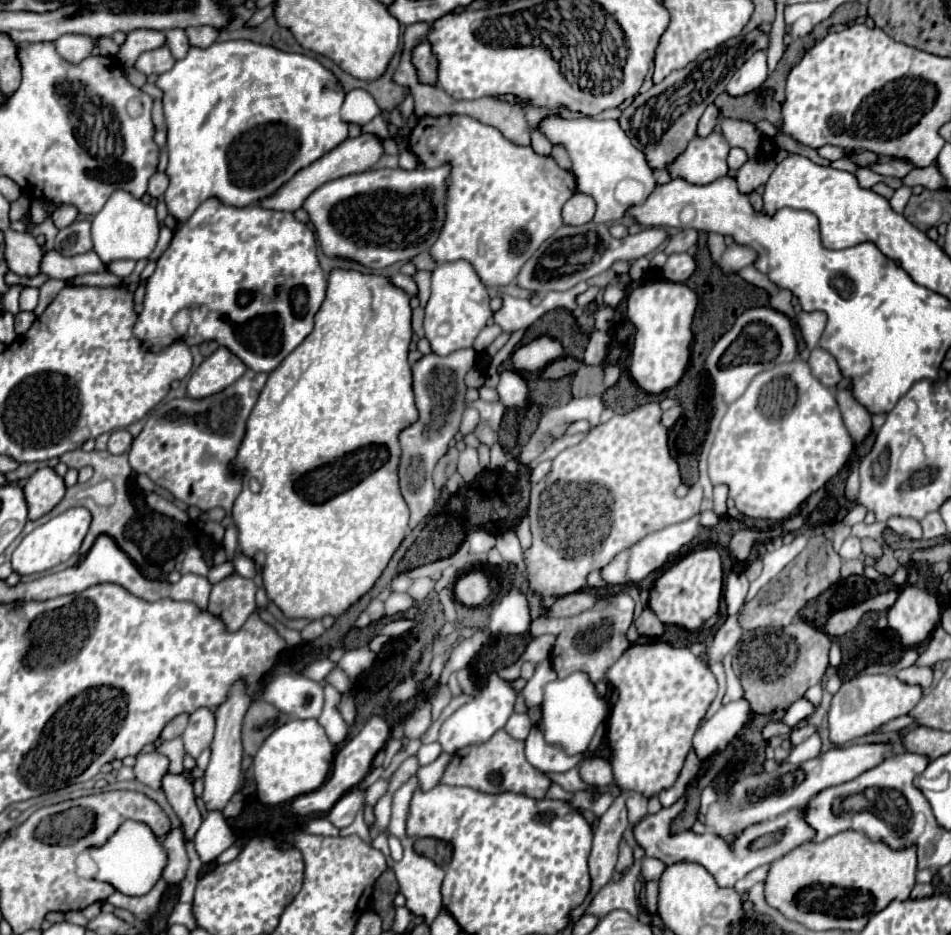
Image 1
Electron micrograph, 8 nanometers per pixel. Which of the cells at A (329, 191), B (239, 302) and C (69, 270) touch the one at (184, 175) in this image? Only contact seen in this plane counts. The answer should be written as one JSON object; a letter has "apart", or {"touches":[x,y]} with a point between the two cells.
{"A":"apart","B":{"touches":[221,201]},"C":"apart"}

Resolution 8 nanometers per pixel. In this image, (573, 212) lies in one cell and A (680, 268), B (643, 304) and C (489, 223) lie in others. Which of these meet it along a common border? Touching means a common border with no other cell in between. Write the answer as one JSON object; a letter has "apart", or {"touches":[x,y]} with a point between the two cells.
{"A":"apart","B":"apart","C":{"touches":[563,206]}}

